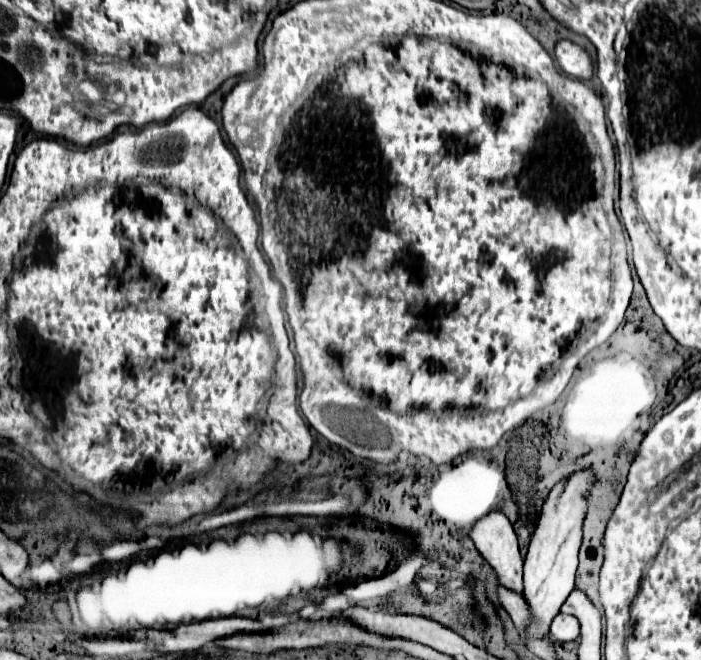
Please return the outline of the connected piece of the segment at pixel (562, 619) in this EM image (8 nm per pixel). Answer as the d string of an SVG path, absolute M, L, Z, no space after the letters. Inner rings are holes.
M559 614L559 628L551 628L551 638L559 642L575 640L579 636L579 620L575 616Z

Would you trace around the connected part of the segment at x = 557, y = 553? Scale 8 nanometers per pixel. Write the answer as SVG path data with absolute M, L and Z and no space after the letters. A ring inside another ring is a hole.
M581 468L557 482L541 506L541 514L535 526L535 532L529 542L529 552L525 556L525 600L531 608L533 622L529 634L533 638L543 638L549 632L551 620L559 614L559 608L567 600L569 592L575 586L577 570L577 552L583 542L583 520L591 496L591 486L595 474L591 468Z

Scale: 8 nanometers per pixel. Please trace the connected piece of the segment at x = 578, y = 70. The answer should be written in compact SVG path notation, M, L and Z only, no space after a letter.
M561 40L555 46L555 60L559 64L559 68L573 76L573 78L581 78L581 80L589 80L593 76L593 60L587 54L587 50L583 50L581 46L577 46L571 40Z

